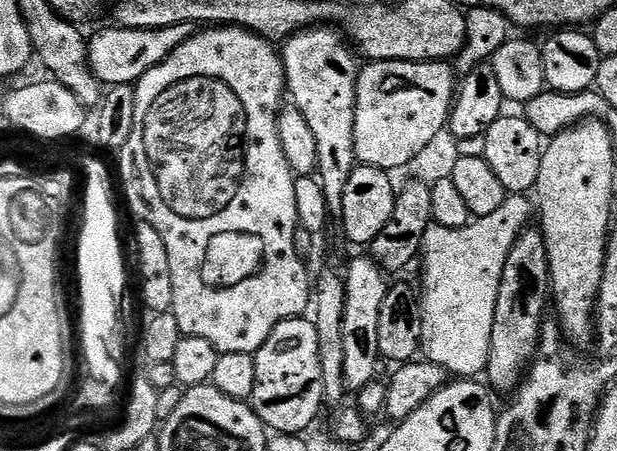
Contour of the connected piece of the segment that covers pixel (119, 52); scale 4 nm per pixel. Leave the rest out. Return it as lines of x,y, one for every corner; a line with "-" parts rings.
184,22
181,25
164,26
158,30
128,30
117,25
98,32
89,38
89,65
94,76
105,86
134,84
149,69
166,60
180,45
197,35
200,25

